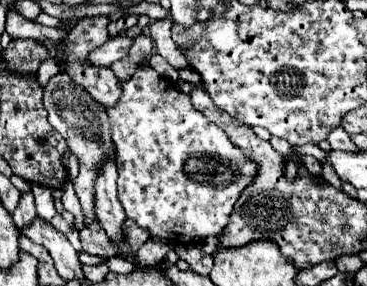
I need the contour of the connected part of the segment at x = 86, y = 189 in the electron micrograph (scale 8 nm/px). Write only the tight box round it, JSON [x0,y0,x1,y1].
[43,73,113,225]

